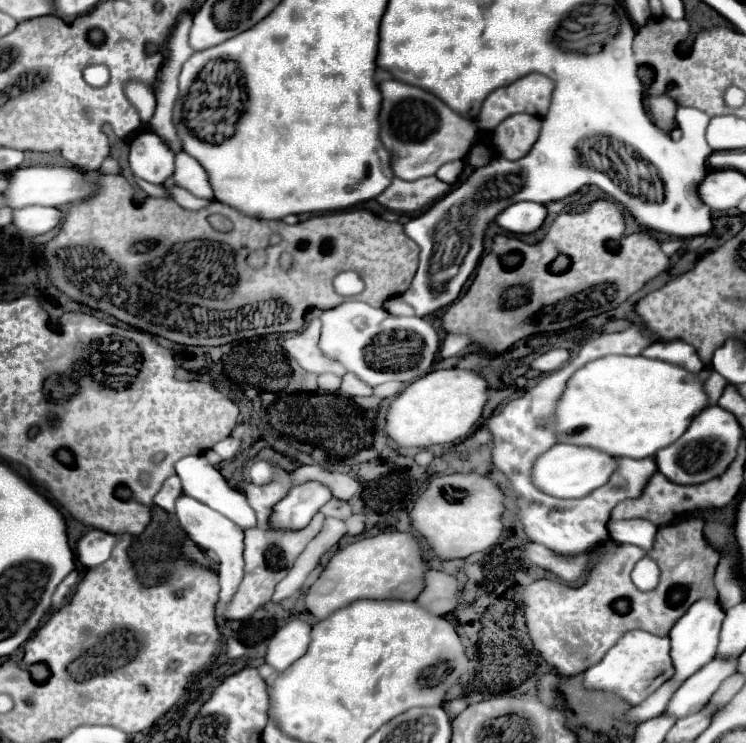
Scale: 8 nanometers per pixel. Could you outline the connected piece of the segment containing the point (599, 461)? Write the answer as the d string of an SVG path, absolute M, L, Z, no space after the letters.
M554 445L550 451L540 455L532 469L532 479L538 489L560 499L578 499L610 481L610 475L618 469L618 459L598 451L594 447L570 447Z

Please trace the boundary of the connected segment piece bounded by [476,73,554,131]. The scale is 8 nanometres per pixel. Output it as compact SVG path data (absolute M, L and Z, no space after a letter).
M540 73L524 75L512 85L492 91L476 117L476 125L482 131L494 131L498 123L516 113L528 113L534 117L544 117L554 91L554 81Z

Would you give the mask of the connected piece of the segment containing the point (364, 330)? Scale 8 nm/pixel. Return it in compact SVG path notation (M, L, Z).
M348 301L324 311L320 321L320 349L328 357L340 361L346 371L358 375L370 385L380 385L386 381L410 383L420 379L432 367L434 355L440 347L440 335L426 319L396 317L386 309L374 309L372 305L360 301Z

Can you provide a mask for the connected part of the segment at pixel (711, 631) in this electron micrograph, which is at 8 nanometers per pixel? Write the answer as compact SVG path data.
M710 597L710 599L698 599L676 621L676 625L670 631L670 641L672 641L672 653L670 655L672 655L672 663L674 663L674 677L672 679L684 681L690 675L694 675L698 669L702 669L702 665L706 665L708 661L714 659L724 617L726 617L726 613L724 613L718 597Z

